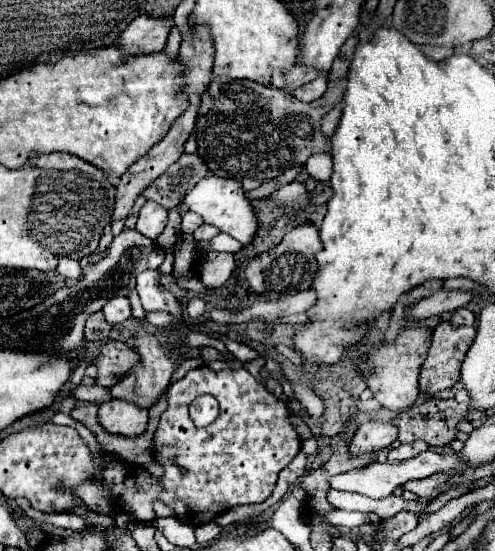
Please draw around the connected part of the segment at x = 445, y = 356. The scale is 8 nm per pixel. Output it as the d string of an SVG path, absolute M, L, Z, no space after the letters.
M440 322L432 332L428 358L420 372L420 390L434 394L452 388L458 382L458 368L472 346L476 330L472 326L452 326Z

